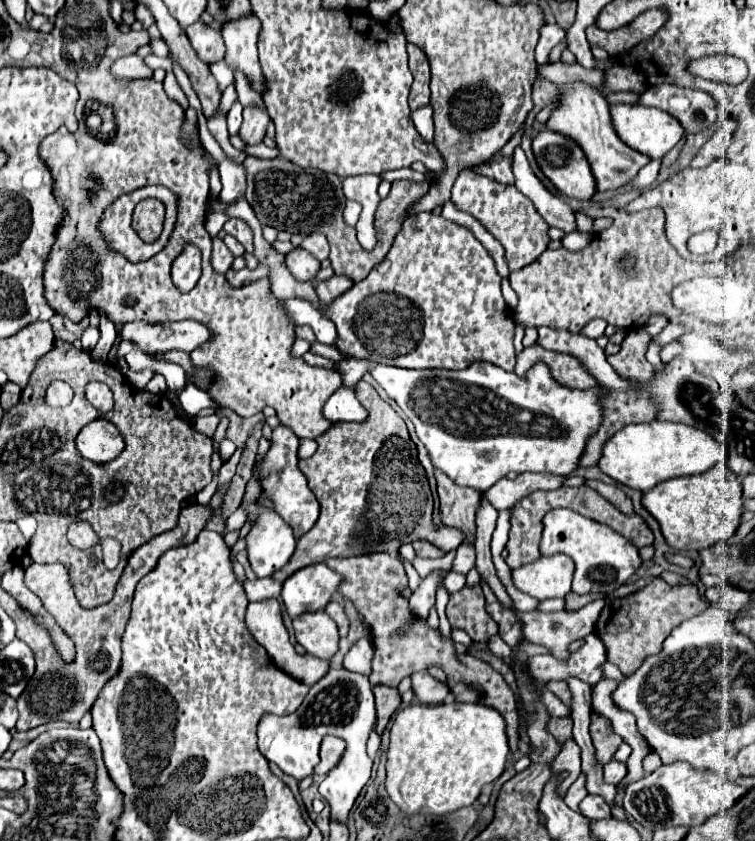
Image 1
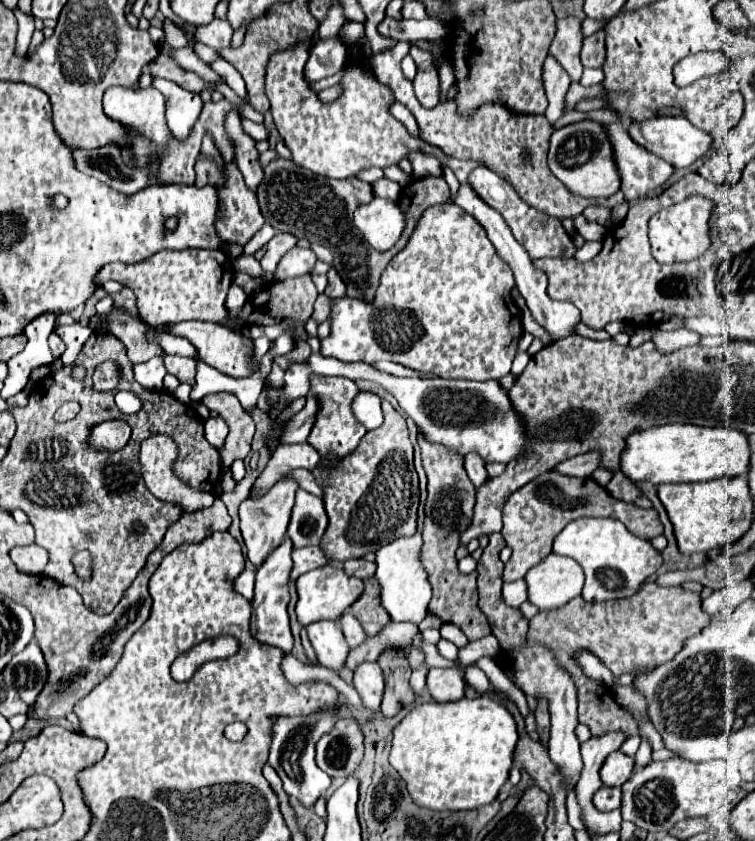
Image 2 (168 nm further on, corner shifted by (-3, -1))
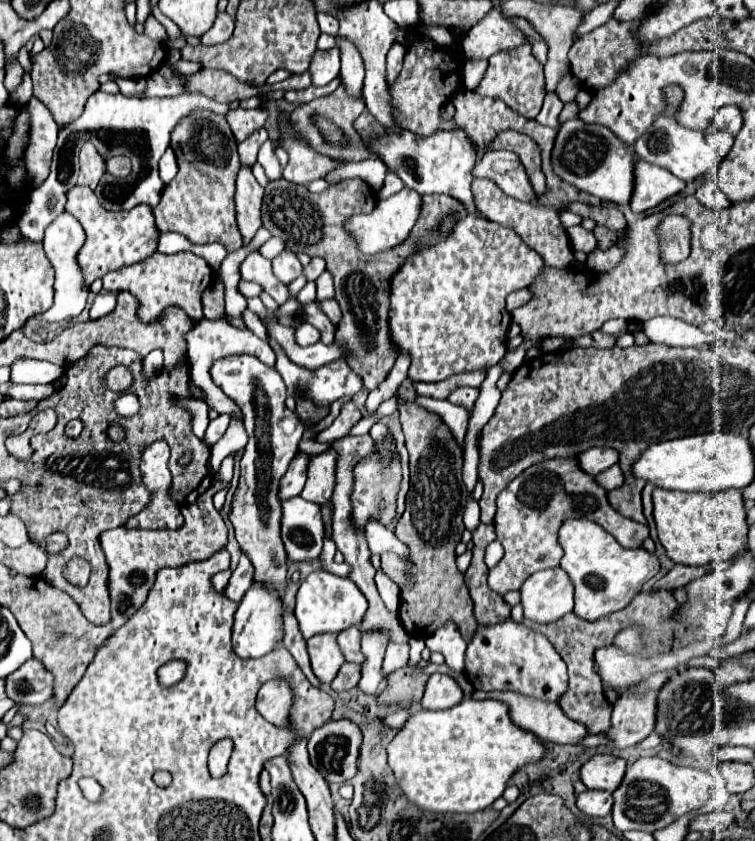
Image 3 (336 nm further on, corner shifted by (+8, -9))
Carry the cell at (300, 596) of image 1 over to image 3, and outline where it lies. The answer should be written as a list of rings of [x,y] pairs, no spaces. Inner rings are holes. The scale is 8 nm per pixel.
[[[326,570],[312,572],[300,584],[300,590],[296,594],[296,618],[306,640],[316,634],[324,634],[324,632],[338,634],[350,626],[358,626],[362,622],[366,608],[368,602],[364,594],[358,590],[358,586],[354,586],[354,582],[350,582],[350,578],[334,576]]]

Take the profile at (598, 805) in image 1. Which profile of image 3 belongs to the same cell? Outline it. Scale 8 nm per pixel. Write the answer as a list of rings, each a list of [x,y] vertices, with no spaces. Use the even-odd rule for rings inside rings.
[[[586,790],[576,796],[576,806],[580,812],[584,812],[586,816],[592,816],[592,818],[608,816],[612,810],[612,794],[600,792],[600,790],[598,792]]]

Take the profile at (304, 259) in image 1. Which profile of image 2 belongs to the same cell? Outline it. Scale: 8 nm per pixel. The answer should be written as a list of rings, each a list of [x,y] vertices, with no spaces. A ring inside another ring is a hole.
[[[291,248],[277,264],[277,270],[275,270],[275,278],[277,280],[285,280],[285,278],[297,278],[301,274],[309,274],[315,266],[317,258],[313,254],[313,250],[309,248]]]

